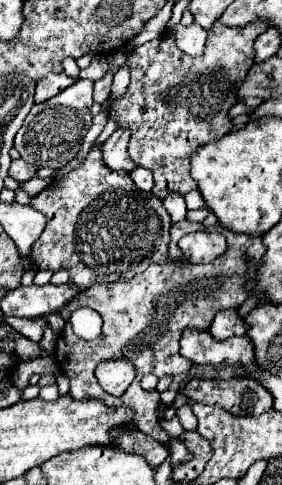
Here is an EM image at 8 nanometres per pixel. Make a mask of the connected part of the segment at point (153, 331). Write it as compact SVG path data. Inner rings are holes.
M230 231L228 235L230 235L230 241L228 241L226 253L222 257L218 257L216 261L212 261L210 265L196 265L196 267L182 267L182 269L176 267L174 263L152 265L144 273L140 273L132 279L116 281L116 283L100 283L100 285L94 285L94 287L82 291L80 307L88 305L104 321L102 333L96 341L84 341L80 337L76 337L76 333L72 331L72 327L68 323L72 309L64 307L60 311L66 321L66 327L58 339L54 353L56 353L58 365L70 379L72 397L74 399L96 397L96 399L106 401L108 405L132 409L135 426L142 433L160 441L170 451L172 467L190 461L192 453L184 447L184 443L178 437L170 437L160 427L156 412L161 401L160 393L156 390L143 390L140 382L142 377L148 373L154 373L156 377L186 373L192 367L192 363L188 359L180 357L180 353L178 353L178 341L180 341L182 331L186 327L208 331L212 325L212 319L218 311L240 307L248 299L250 291L254 291L258 265L262 261L262 255L266 253L266 247L262 245L262 237L234 233L234 231ZM106 359L128 359L136 365L136 379L122 397L112 397L106 391L102 391L102 387L98 385L98 381L94 377L96 365Z

